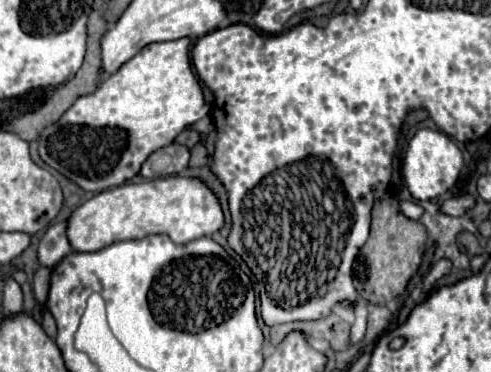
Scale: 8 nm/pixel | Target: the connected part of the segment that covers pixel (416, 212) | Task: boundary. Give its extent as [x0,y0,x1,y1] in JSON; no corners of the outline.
[400,201,424,220]

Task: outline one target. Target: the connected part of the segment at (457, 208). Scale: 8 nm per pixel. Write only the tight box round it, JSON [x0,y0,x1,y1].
[441,194,475,216]

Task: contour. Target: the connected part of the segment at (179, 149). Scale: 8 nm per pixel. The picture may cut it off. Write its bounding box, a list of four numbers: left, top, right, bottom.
[141,144,191,180]

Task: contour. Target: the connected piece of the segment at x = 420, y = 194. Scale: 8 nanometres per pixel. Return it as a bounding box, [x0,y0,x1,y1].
[401,128,463,200]

